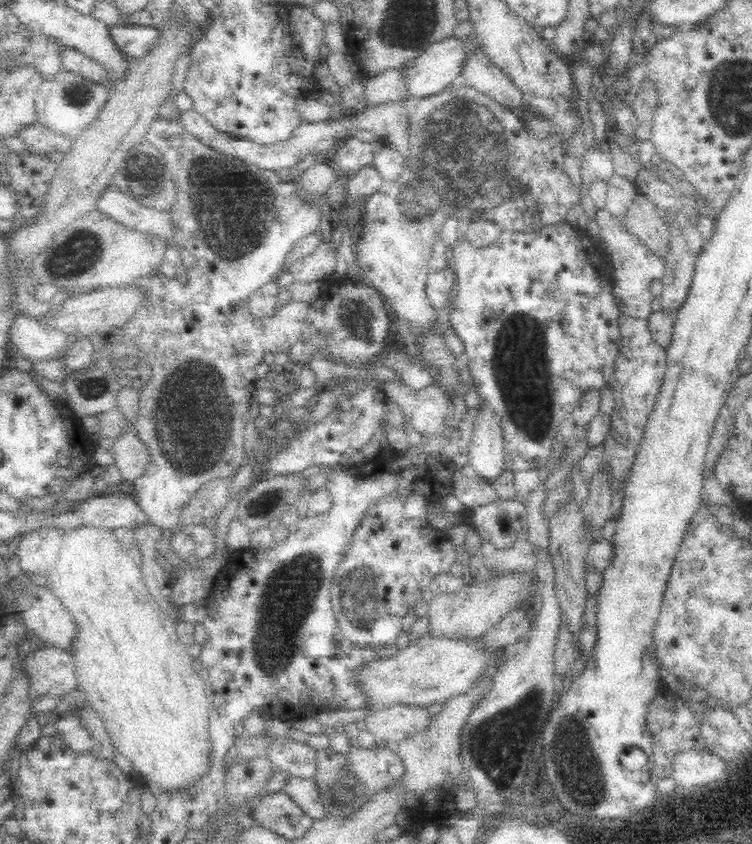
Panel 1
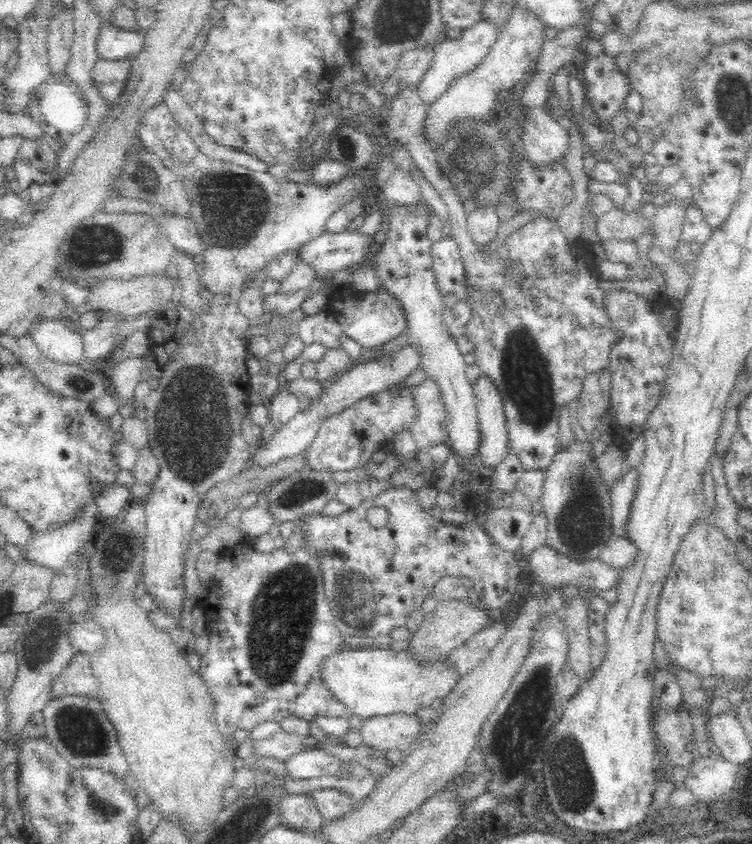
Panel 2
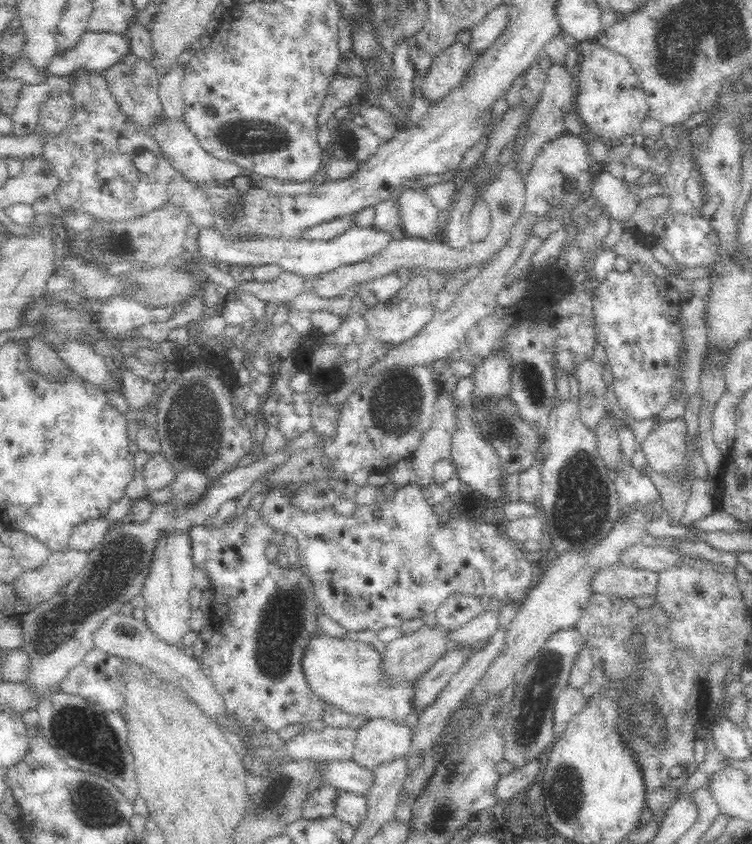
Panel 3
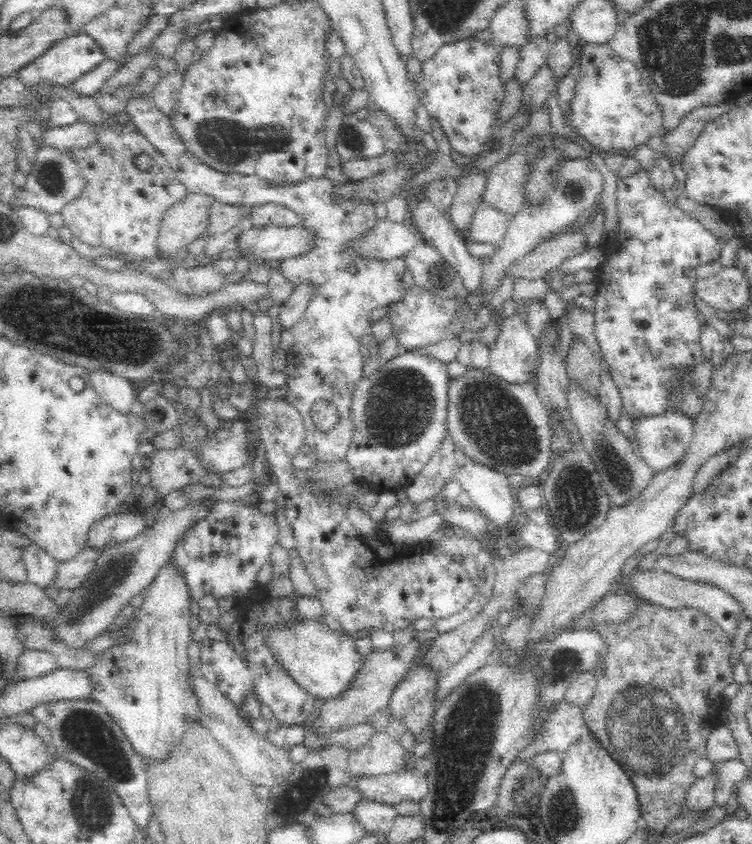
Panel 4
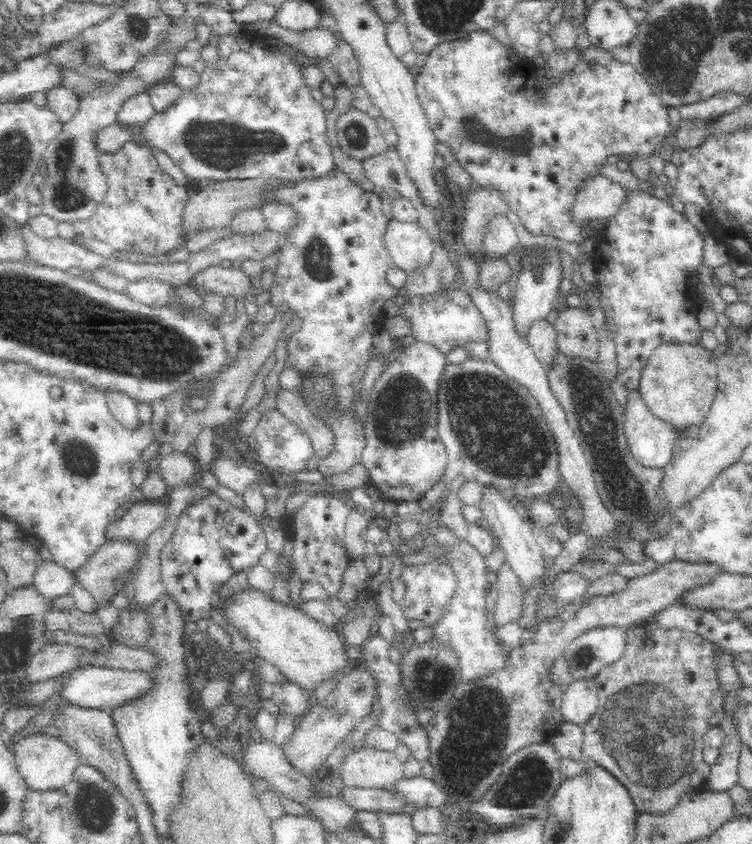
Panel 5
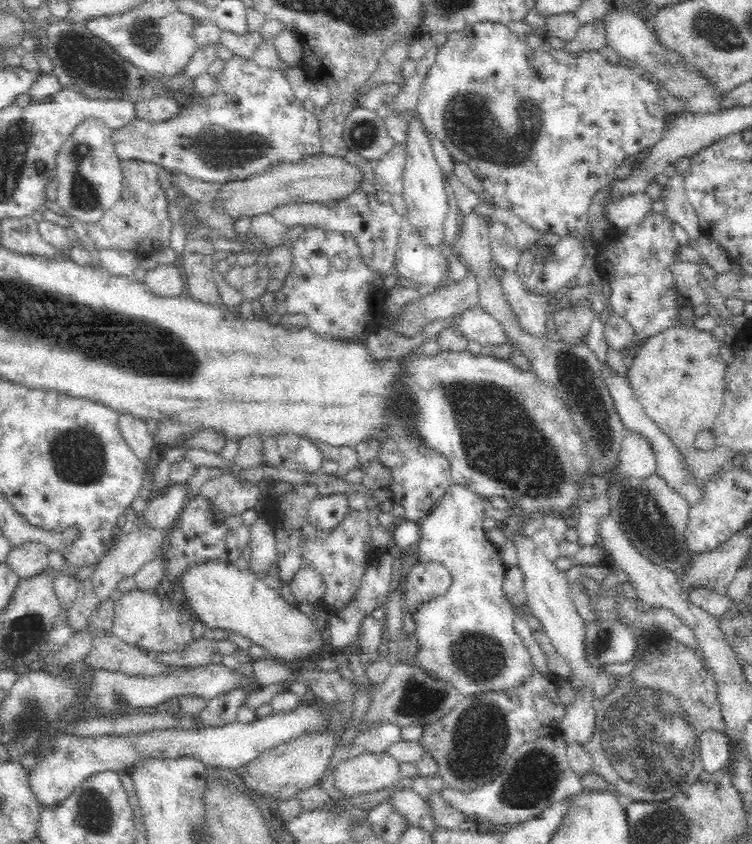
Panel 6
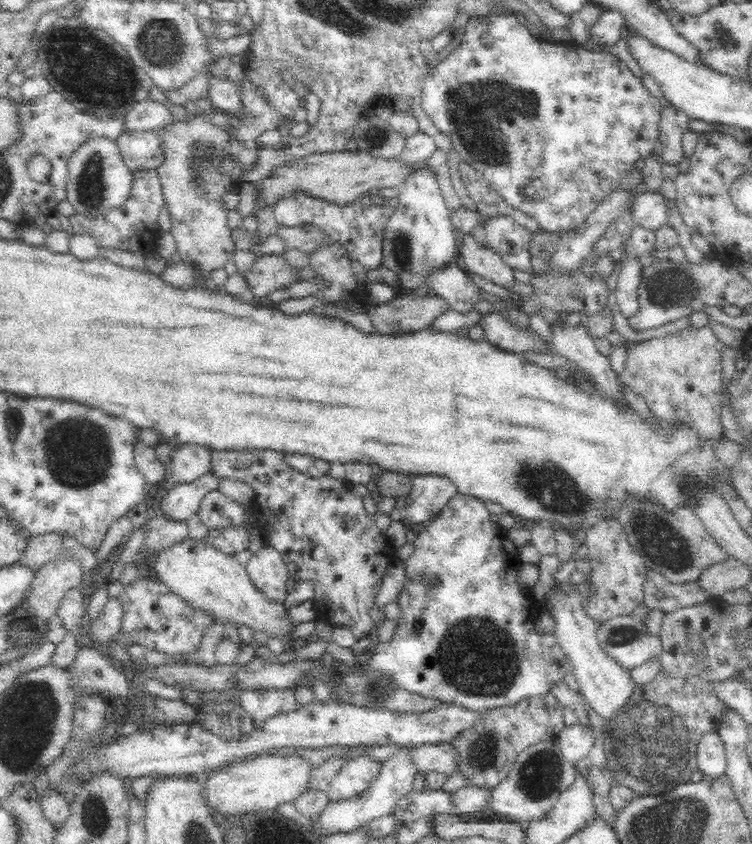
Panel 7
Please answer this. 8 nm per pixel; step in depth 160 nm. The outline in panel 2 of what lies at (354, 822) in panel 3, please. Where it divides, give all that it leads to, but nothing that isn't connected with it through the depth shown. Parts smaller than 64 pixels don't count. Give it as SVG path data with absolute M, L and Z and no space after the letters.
M308 788L304 794L314 803L324 821L340 818L354 803L346 793L336 789Z

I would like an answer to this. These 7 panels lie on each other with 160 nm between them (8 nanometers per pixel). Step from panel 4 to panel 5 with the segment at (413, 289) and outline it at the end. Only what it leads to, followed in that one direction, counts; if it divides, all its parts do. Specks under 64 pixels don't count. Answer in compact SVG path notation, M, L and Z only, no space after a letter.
M464 288L446 291L432 300L420 295L411 295L400 308L400 317L410 324L410 334L414 341L424 342L448 356L450 350L465 345L469 341L488 340L489 332L486 321L470 299Z

